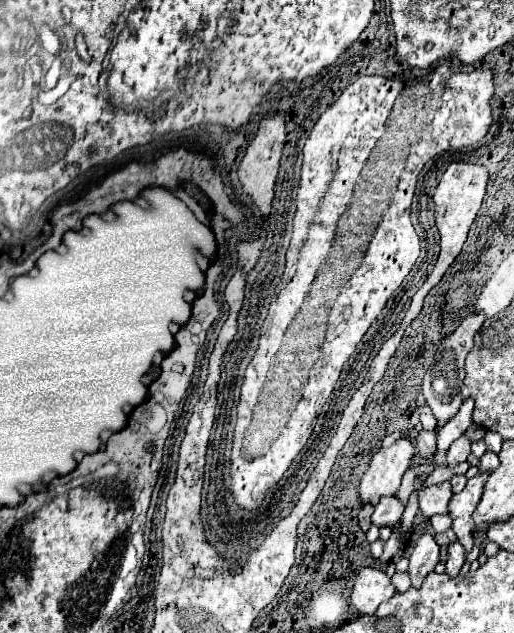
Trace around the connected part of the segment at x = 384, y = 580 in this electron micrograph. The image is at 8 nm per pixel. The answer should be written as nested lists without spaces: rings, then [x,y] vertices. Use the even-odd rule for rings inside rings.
[[[367,566],[361,568],[355,578],[351,602],[359,610],[359,614],[373,614],[377,606],[389,600],[393,594],[395,586],[391,584],[391,578],[383,570]]]

